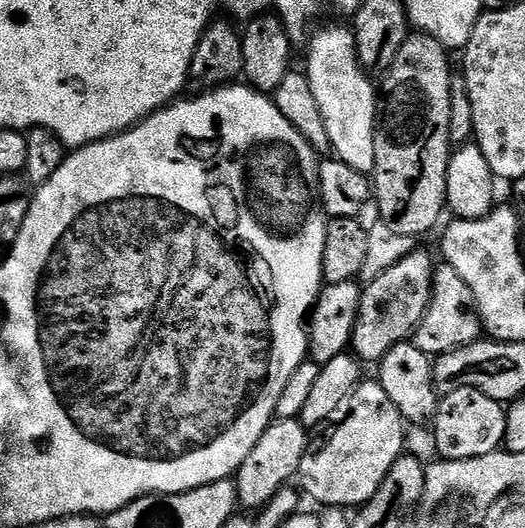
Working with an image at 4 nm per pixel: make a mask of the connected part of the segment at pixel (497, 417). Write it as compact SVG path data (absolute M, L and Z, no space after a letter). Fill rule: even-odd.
M460 387L460 391L445 394L439 400L438 410L434 413L432 422L438 457L448 461L480 459L480 455L488 455L503 448L506 439L506 410L507 406L503 402L484 395L484 391L476 391L476 387Z

